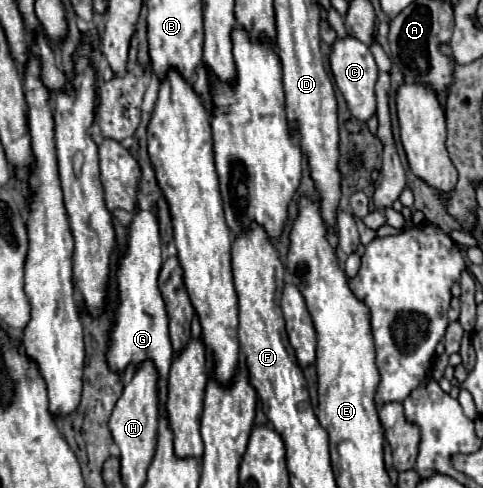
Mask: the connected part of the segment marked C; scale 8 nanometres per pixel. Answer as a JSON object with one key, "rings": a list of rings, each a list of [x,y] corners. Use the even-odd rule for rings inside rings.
{"rings":[[[337,39],[331,45],[331,55],[329,55],[329,65],[331,65],[331,74],[333,75],[336,88],[343,93],[349,111],[353,117],[359,121],[367,121],[375,113],[375,81],[377,81],[377,65],[375,59],[365,43],[359,39]]]}

